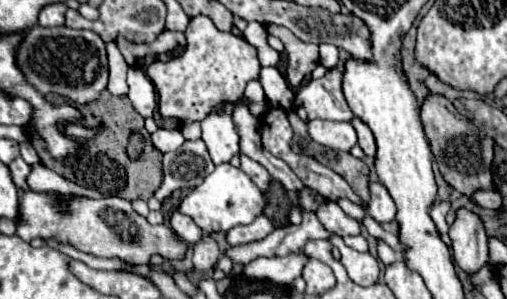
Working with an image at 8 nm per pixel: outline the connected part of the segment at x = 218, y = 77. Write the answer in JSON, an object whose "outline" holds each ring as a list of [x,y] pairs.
{"outline":[[[207,16],[191,18],[185,36],[185,52],[167,62],[154,61],[147,68],[147,76],[159,94],[161,116],[193,122],[203,120],[223,100],[239,100],[247,82],[259,78],[261,64],[257,60],[257,50],[247,40],[217,30]]]}

